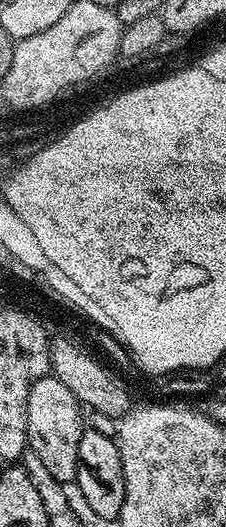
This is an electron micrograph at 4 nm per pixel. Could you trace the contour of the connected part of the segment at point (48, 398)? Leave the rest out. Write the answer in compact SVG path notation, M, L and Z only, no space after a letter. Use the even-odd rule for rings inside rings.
M50 375L38 379L31 386L27 402L27 442L30 451L41 457L41 465L49 469L58 483L71 485L76 482L79 473L79 446L84 430L84 408L65 383Z

